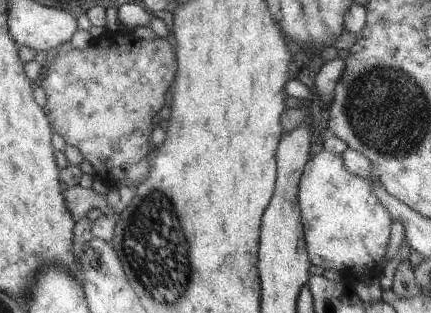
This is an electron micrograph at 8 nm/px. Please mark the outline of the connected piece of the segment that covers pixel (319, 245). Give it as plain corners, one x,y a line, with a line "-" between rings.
321,148
317,155
309,158
298,183
298,202
306,250
311,264
323,269
336,269
339,272
350,271
357,277
366,274
371,277
379,276
386,262
385,251
389,241
391,215
373,195
371,183
345,169
341,154
335,155

